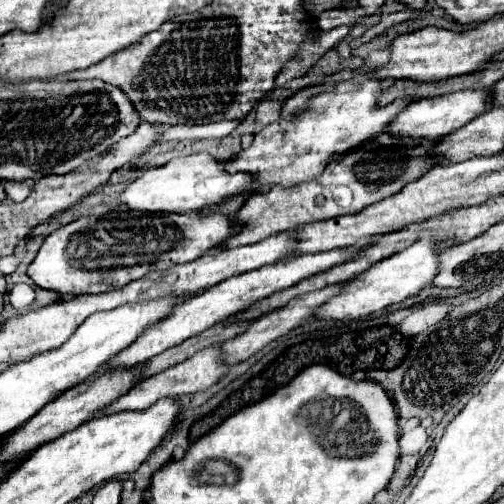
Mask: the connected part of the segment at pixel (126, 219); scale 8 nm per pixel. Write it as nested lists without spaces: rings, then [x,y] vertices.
[[[113,210],[103,216],[79,218],[51,232],[39,248],[39,254],[27,268],[27,276],[43,290],[73,290],[69,274],[85,274],[85,292],[121,288],[143,278],[151,270],[169,270],[169,266],[193,262],[217,244],[225,242],[239,228],[227,216],[209,214],[145,214],[133,210]]]

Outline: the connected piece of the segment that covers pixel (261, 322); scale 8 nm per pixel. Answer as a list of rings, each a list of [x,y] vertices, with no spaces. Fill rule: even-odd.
[[[333,284],[333,286],[321,288],[321,290],[315,290],[315,292],[297,296],[297,298],[291,298],[283,308],[277,308],[277,310],[273,310],[273,312],[269,312],[269,314],[257,318],[257,320],[253,320],[243,334],[237,334],[237,338],[231,338],[231,340],[227,340],[227,342],[221,344],[223,362],[227,362],[227,364],[239,364],[239,362],[247,360],[249,356],[253,356],[255,352],[259,352],[259,350],[261,350],[263,346],[267,346],[269,342],[277,340],[279,336],[283,336],[283,334],[287,334],[289,330],[293,330],[295,326],[299,326],[303,320],[313,318],[315,308],[321,306],[325,300],[329,300],[333,294],[337,294],[341,288],[343,288],[343,284]]]

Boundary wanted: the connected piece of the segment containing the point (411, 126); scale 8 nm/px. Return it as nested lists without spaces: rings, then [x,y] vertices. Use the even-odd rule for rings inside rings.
[[[461,90],[445,96],[437,96],[433,100],[413,100],[401,114],[397,114],[383,132],[393,134],[397,138],[423,138],[423,140],[435,140],[441,138],[463,124],[467,124],[471,118],[477,118],[485,110],[491,108],[489,104],[489,90]]]

